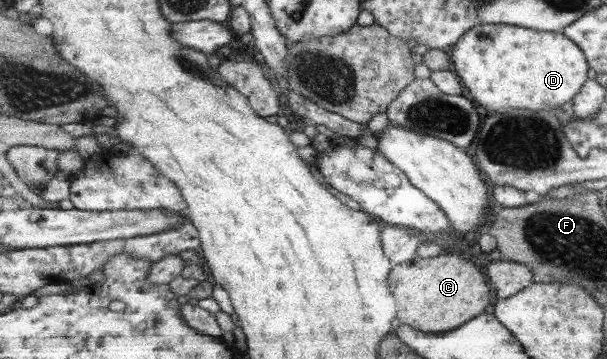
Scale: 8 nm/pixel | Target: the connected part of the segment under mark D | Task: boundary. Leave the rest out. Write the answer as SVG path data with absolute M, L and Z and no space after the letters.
M477 24L453 47L451 57L473 101L489 111L559 108L575 100L591 69L585 51L565 34L507 24Z

